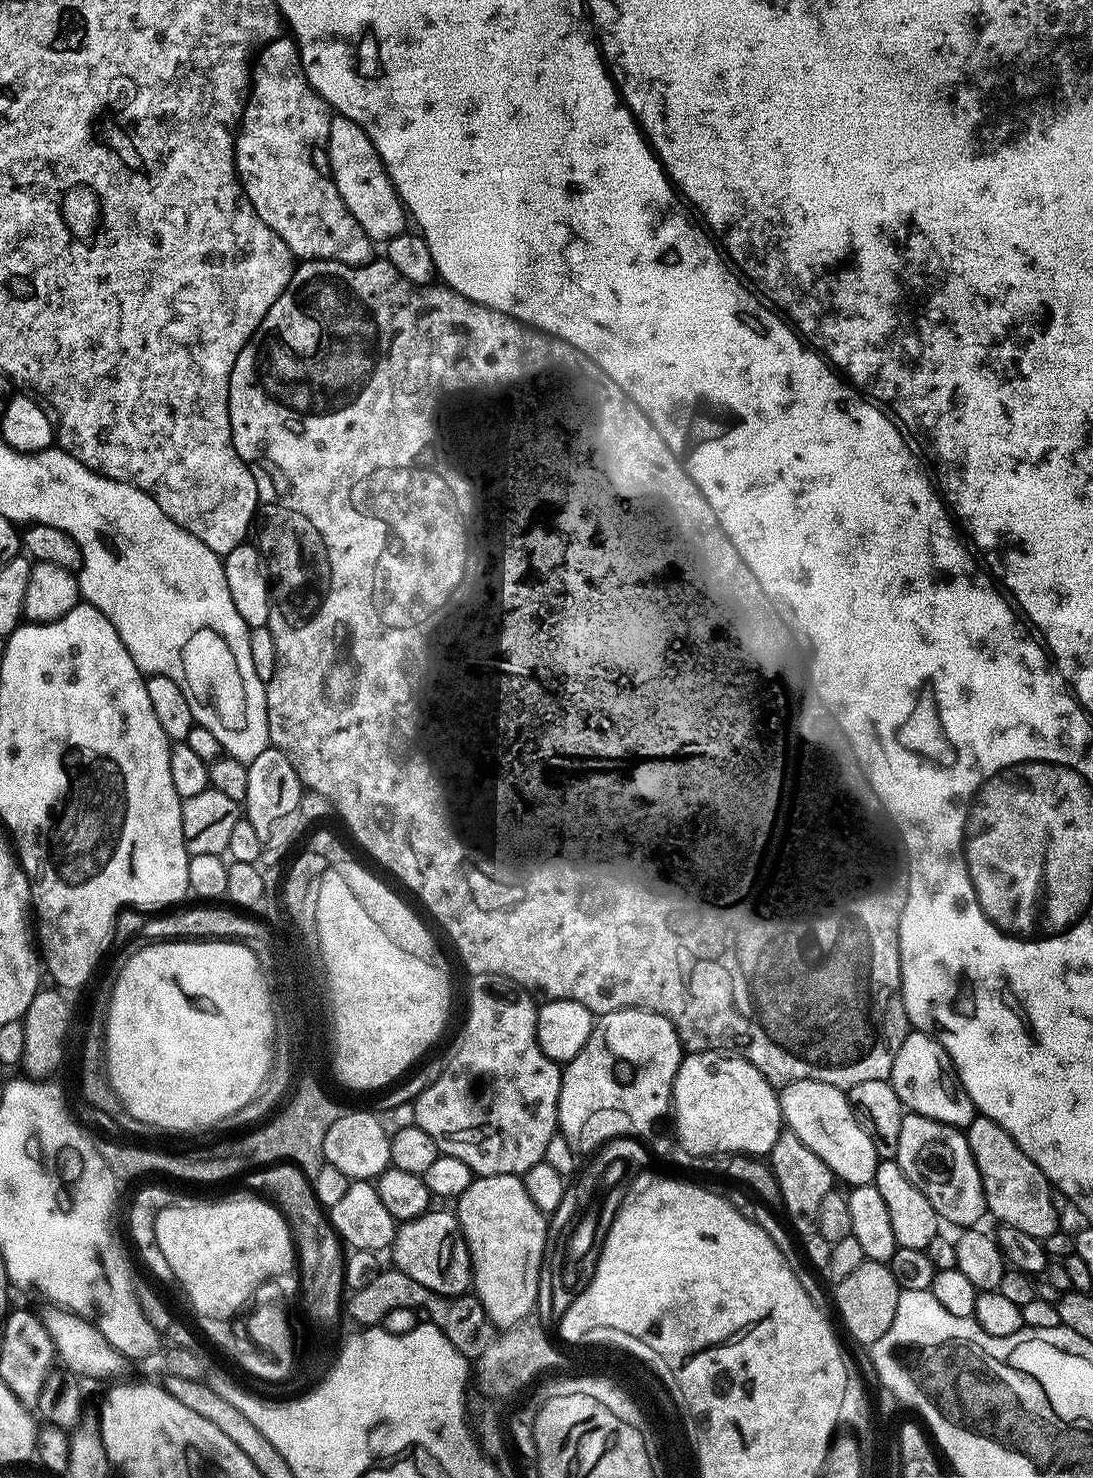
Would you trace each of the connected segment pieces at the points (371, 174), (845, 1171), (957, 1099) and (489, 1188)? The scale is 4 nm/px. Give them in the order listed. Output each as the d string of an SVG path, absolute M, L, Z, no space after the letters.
M339 114L333 115L328 135L326 163L338 194L342 194L342 202L346 202L350 214L358 218L358 226L366 230L371 240L387 242L405 232L404 203L400 201L396 185L388 177L384 163L380 161L374 142L370 142L370 138L362 130L362 126L358 126L358 122L350 122L350 118Z
M799 1080L783 1085L778 1092L780 1115L787 1131L796 1135L826 1166L837 1181L845 1180L848 1186L871 1184L878 1157L874 1142L857 1122L847 1095L826 1082Z
M909 1031L902 1046L898 1046L898 1054L894 1054L890 1083L907 1111L934 1118L952 1128L967 1130L970 1122L978 1115L976 1104L960 1085L952 1059L943 1046L925 1032Z
M510 1174L476 1176L455 1204L454 1211L456 1221L460 1224L460 1233L468 1243L468 1252L472 1255L472 1288L479 1307L481 1304L485 1314L494 1323L500 1324L501 1329L531 1317L539 1298L540 1268L544 1264L543 1247L546 1246L549 1217L538 1210L538 1206L534 1206L530 1194L526 1194L523 1179Z

